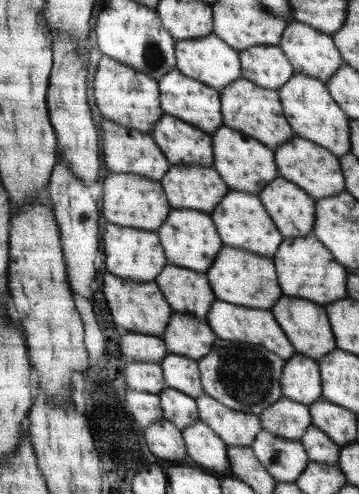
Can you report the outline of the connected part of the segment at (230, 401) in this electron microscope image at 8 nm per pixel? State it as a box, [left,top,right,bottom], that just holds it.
[196,339,284,417]

